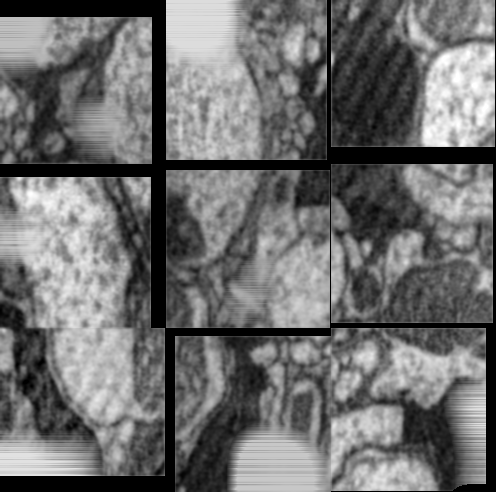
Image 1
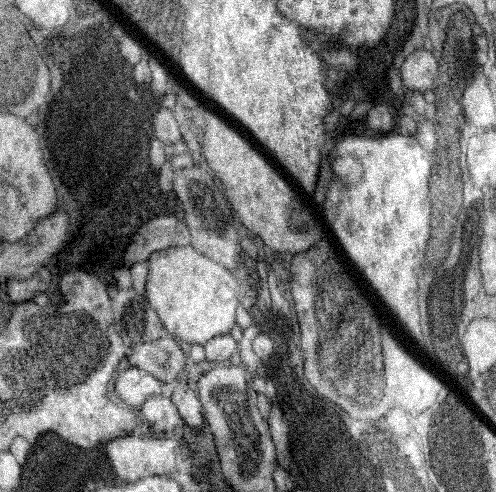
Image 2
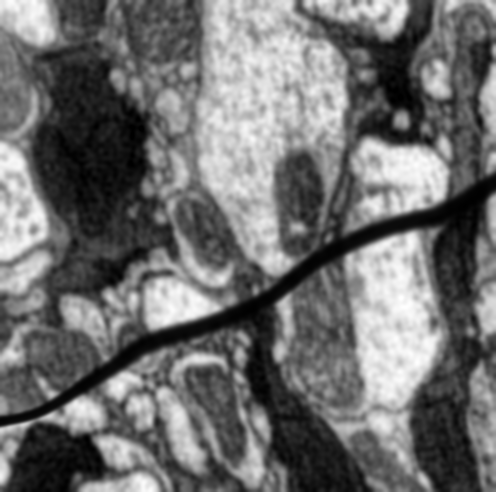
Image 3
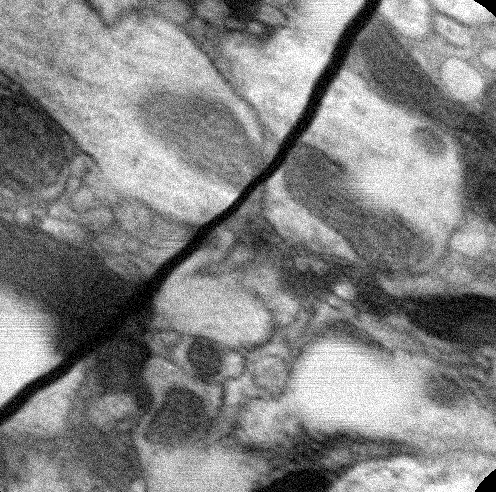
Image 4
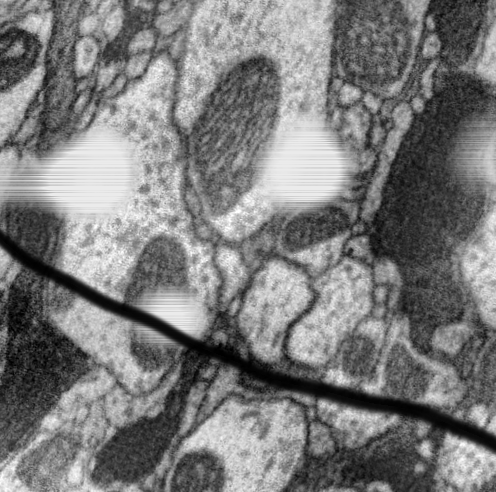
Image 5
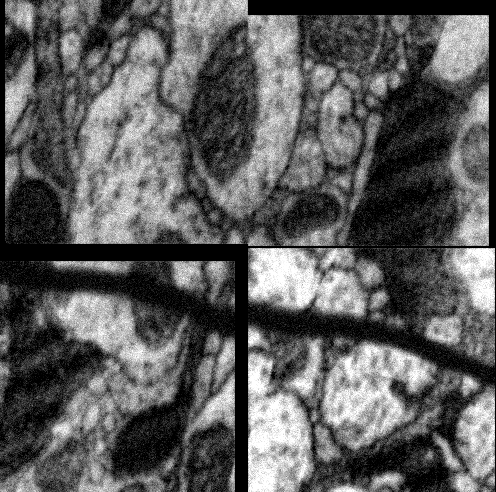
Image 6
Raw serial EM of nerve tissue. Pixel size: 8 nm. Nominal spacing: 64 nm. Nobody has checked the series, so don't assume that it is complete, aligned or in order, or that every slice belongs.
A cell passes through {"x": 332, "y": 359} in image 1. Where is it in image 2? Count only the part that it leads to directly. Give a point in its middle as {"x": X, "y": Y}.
{"x": 190, "y": 408}

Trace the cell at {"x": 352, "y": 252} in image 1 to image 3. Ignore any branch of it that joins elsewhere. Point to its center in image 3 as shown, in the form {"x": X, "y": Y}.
{"x": 133, "y": 300}

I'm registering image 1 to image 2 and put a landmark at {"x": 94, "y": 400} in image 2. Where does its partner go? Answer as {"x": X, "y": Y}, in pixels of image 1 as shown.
{"x": 409, "y": 359}

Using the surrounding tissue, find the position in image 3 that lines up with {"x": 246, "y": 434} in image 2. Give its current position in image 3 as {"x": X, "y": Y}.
{"x": 226, "y": 430}

